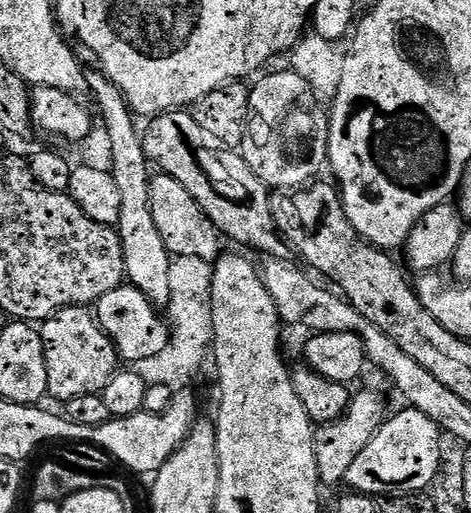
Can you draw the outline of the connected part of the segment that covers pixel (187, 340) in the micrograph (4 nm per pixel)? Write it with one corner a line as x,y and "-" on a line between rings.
173,255
168,270
170,298
166,320
170,325
169,343
164,351
148,358
138,359
132,370
140,375
147,386
168,385
173,390
185,389
192,374
199,370
213,343
211,330
211,274
213,265
192,255

